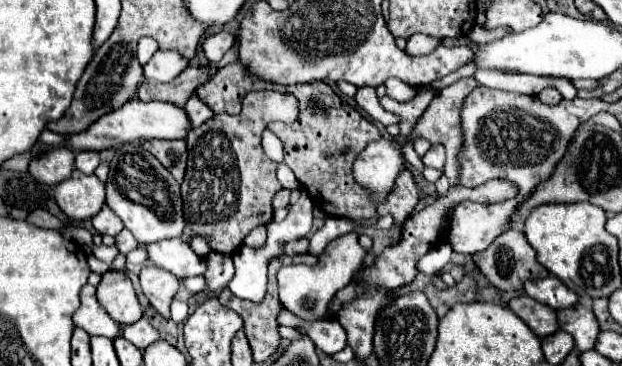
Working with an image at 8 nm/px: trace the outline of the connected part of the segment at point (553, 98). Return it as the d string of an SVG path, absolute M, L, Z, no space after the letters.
M546 87L544 91L538 93L538 99L540 99L542 103L548 103L548 105L558 105L558 103L562 101L562 95L560 95L554 87Z

